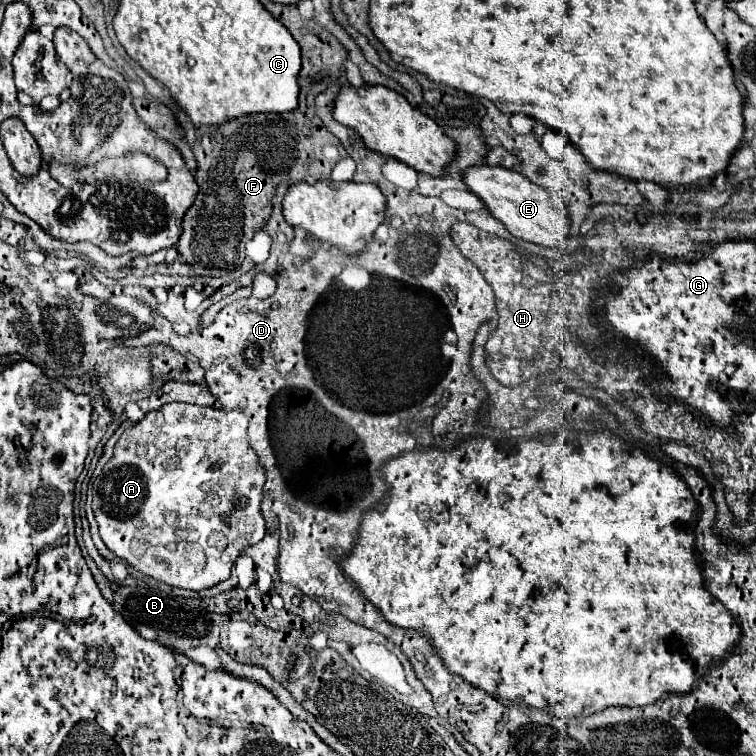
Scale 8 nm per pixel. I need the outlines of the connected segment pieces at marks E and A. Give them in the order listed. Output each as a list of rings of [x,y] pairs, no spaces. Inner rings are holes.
[[[477,163],[463,171],[463,183],[471,193],[475,193],[485,209],[505,225],[505,229],[523,241],[531,241],[543,247],[565,249],[569,237],[569,213],[557,211],[551,205],[551,199],[543,187],[533,185],[517,171],[509,171],[505,167],[491,167],[487,163]]]
[[[167,403],[155,411],[149,411],[141,421],[137,421],[133,427],[129,427],[117,441],[113,457],[105,463],[101,475],[93,483],[93,513],[99,523],[99,533],[101,533],[103,543],[107,545],[107,549],[113,551],[125,563],[129,563],[133,569],[137,569],[157,581],[163,581],[163,583],[169,583],[169,585],[181,587],[181,589],[201,591],[201,589],[213,587],[217,583],[229,579],[235,559],[247,547],[251,547],[251,543],[261,541],[265,535],[265,519],[261,513],[265,473],[259,465],[255,451],[249,445],[247,425],[249,425],[247,417],[243,417],[243,413],[239,413],[239,411],[223,411],[223,409],[219,411],[213,407],[201,407],[201,405],[191,405],[191,403]]]

